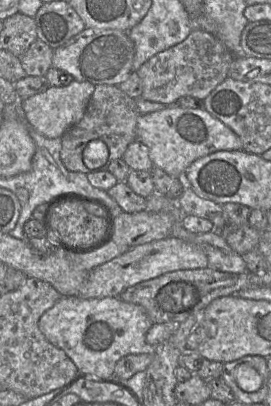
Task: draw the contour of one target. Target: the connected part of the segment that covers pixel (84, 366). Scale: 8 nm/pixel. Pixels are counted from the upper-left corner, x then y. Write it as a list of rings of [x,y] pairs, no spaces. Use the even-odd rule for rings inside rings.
[[[60,296],[38,321],[45,339],[64,351],[79,373],[91,373],[102,378],[114,376],[115,364],[122,357],[152,350],[146,342],[146,334],[152,325],[141,306],[125,302],[119,296],[90,299]]]

